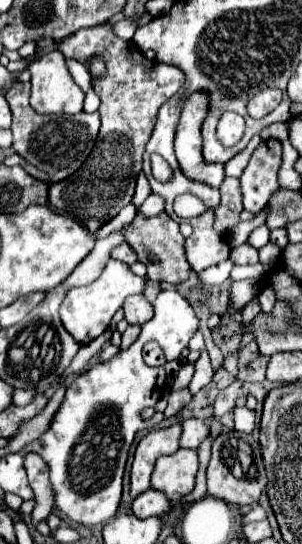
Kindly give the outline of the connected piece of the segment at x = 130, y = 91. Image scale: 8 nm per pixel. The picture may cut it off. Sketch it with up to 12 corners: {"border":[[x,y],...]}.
{"border":[[109,23],[55,45],[101,97],[93,153],[49,203],[91,233],[133,197],[159,107],[185,81]]}

